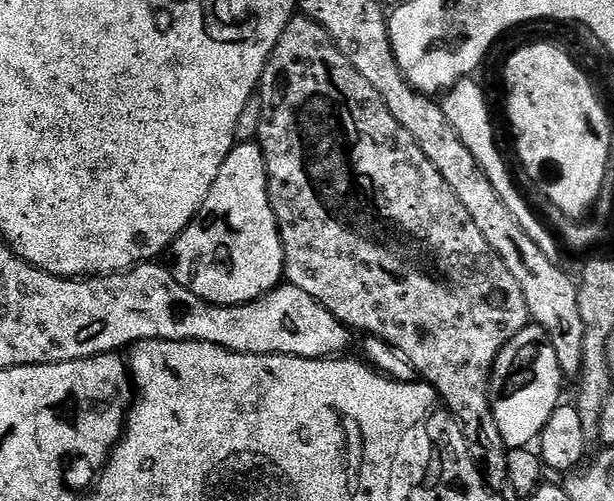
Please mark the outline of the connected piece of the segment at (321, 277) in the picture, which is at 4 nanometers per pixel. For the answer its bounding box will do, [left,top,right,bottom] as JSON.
[256,17,530,459]

